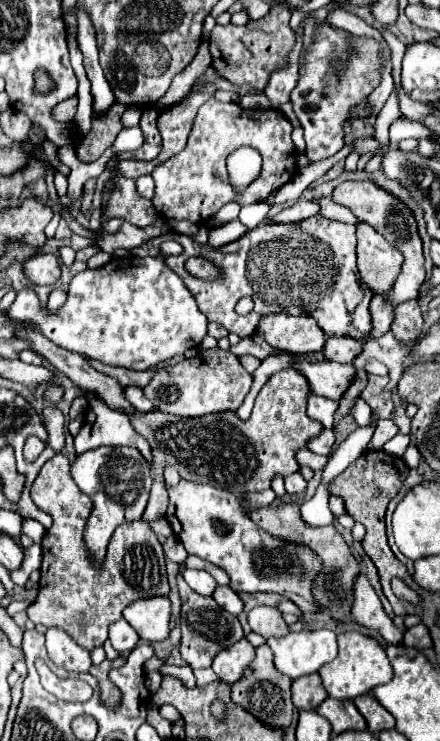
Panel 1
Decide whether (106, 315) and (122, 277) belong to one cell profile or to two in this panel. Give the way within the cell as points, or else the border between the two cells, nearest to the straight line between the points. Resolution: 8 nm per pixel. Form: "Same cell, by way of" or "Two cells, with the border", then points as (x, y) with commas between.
Same cell, by way of (113, 296)

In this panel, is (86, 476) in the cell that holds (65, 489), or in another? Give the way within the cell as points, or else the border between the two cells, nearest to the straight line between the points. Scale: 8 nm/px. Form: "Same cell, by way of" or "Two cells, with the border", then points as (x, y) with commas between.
Two cells, with the border (71, 463), (69, 470), (72, 481), (80, 488), (82, 493), (88, 495), (93, 503), (92, 512), (83, 530), (84, 541)

